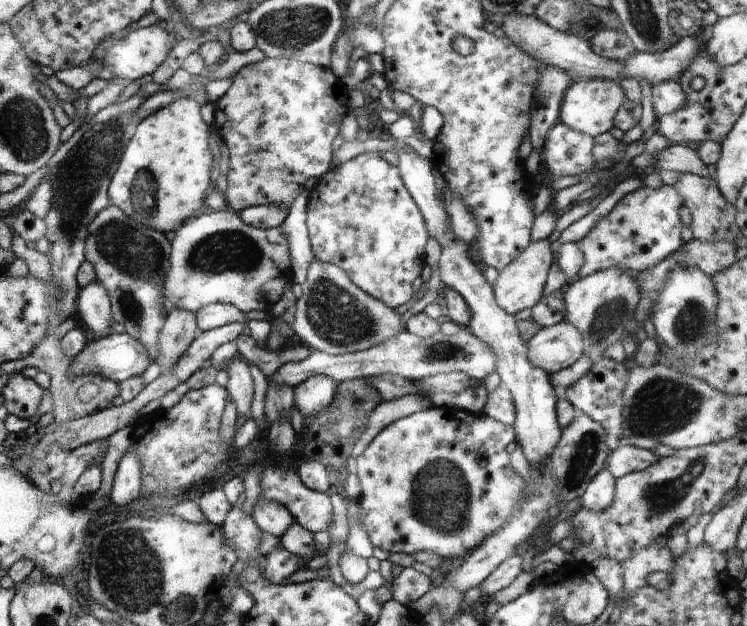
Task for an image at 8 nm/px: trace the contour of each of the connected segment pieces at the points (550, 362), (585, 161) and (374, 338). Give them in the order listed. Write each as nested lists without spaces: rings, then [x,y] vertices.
[[[564,321],[541,328],[526,344],[527,357],[535,367],[555,373],[572,366],[583,355],[583,336]]]
[[[558,122],[548,133],[542,159],[556,176],[580,176],[594,166],[593,138]]]
[[[315,258],[301,286],[302,296],[296,301],[291,327],[307,350],[316,349],[331,355],[368,350],[405,329],[401,314],[356,286],[350,275],[336,265]]]

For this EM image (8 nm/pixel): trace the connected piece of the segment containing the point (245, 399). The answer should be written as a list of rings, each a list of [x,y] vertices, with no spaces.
[[[236,358],[230,366],[224,366],[224,369],[227,372],[227,383],[224,387],[237,406],[238,416],[246,416],[250,419],[253,415],[251,406],[254,400],[255,386],[247,362]]]

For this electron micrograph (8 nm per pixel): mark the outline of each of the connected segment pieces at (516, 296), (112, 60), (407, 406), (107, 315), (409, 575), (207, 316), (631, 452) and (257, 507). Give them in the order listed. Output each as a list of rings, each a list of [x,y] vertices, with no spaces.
[[[548,240],[531,242],[508,266],[499,271],[498,278],[493,284],[493,291],[498,306],[514,316],[517,312],[532,308],[544,296],[543,290],[546,277],[554,259]]]
[[[150,25],[136,30],[126,36],[126,38],[111,44],[103,59],[103,68],[107,66],[111,67],[111,80],[137,80],[143,76],[148,76],[148,74],[152,75],[160,64],[164,62],[164,59],[168,56],[174,45],[175,40],[172,33],[166,32],[159,25]]]
[[[422,394],[404,395],[393,401],[382,401],[369,416],[369,423],[362,436],[356,441],[351,455],[356,458],[372,442],[372,439],[389,424],[400,420],[402,417],[430,408],[432,403],[428,396]]]
[[[95,280],[80,289],[76,313],[92,338],[99,339],[109,334],[113,314],[108,291],[102,283]]]
[[[413,567],[403,568],[398,576],[390,583],[393,599],[404,606],[418,600],[433,587],[430,577],[416,571]]]
[[[212,303],[197,310],[195,321],[198,332],[206,332],[225,324],[247,323],[249,316],[238,310],[237,306],[224,303]]]
[[[621,445],[611,451],[607,458],[607,469],[615,479],[629,472],[648,468],[658,456],[651,450],[641,449],[632,445]]]
[[[260,496],[254,503],[251,517],[262,532],[269,532],[279,538],[296,521],[284,504]]]

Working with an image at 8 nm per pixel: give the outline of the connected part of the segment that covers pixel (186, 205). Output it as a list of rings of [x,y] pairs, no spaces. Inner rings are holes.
[[[182,97],[140,121],[134,136],[122,153],[107,190],[110,205],[117,206],[132,220],[166,236],[174,234],[178,226],[182,226],[190,216],[194,216],[196,210],[202,208],[206,195],[212,189],[210,170],[213,157],[208,149],[210,126],[202,119],[200,108],[194,99]]]

